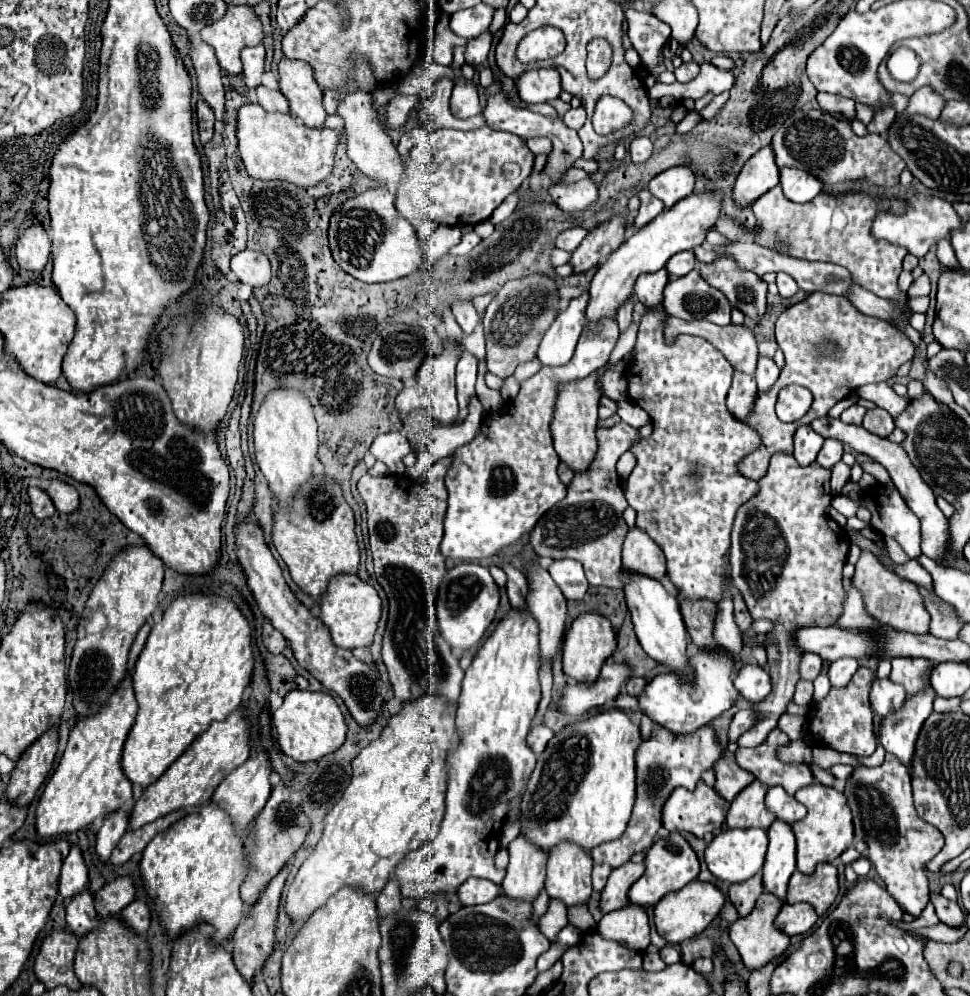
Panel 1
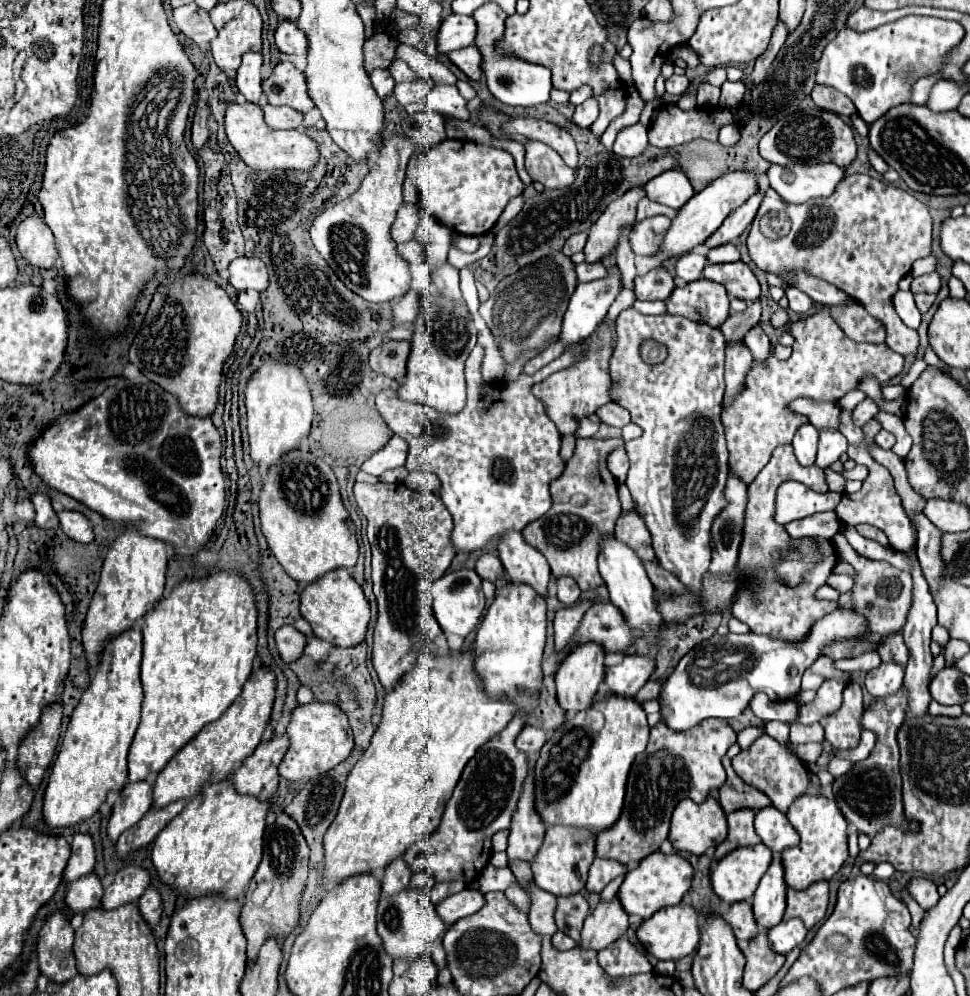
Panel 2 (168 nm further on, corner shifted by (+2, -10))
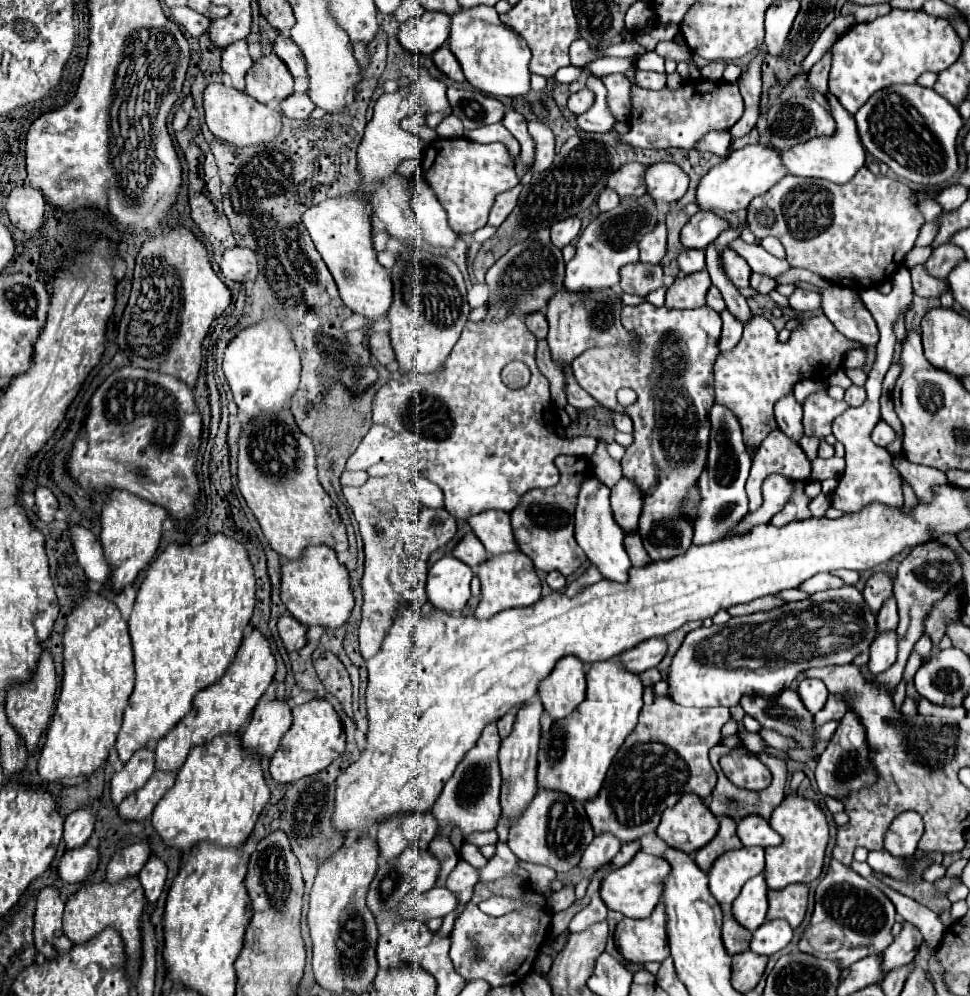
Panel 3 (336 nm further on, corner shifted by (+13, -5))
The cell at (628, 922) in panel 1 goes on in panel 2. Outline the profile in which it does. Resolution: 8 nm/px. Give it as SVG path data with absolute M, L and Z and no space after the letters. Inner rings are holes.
M620 938L606 950L602 950L598 954L598 964L602 966L602 970L610 980L654 970L648 958L642 952L638 952L626 938Z

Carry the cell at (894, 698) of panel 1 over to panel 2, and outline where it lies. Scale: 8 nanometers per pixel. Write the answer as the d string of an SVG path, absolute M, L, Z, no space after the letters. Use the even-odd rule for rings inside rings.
M882 662L876 670L866 674L866 688L874 698L884 698L898 692L904 680L904 666L892 662Z

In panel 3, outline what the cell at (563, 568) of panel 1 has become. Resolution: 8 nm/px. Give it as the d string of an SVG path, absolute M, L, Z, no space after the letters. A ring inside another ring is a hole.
M551 571L551 573L547 575L547 585L549 585L553 591L561 591L561 589L565 589L565 585L567 585L567 579L565 579L561 573L557 573L557 571Z

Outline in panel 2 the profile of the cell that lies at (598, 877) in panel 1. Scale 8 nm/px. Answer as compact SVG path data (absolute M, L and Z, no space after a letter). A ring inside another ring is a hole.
M596 858L590 866L590 872L588 872L588 882L586 882L586 888L588 892L600 892L610 880L614 880L616 876L622 876L630 870L628 864L616 864L616 860L600 860Z

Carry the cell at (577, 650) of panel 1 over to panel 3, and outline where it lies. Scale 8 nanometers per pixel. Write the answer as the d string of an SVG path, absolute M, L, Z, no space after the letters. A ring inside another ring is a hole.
M567 655L549 677L539 683L539 695L545 711L553 719L567 717L585 699L585 667L583 661Z

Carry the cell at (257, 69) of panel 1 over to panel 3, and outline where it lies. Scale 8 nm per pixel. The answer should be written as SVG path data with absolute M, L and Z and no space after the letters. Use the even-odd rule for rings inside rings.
M237 41L223 51L221 67L231 77L231 85L237 91L245 91L245 75L251 69L253 61L247 53L247 41Z

